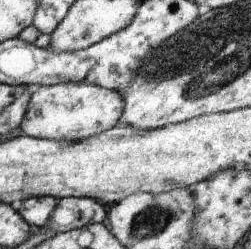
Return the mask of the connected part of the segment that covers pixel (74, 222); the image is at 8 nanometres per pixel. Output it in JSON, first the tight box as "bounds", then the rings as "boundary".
{"bounds":[47,197,109,233],"boundary":[[[65,197],[58,201],[47,227],[56,233],[63,233],[77,228],[83,228],[93,223],[107,223],[109,208],[100,201],[89,197]]]}

